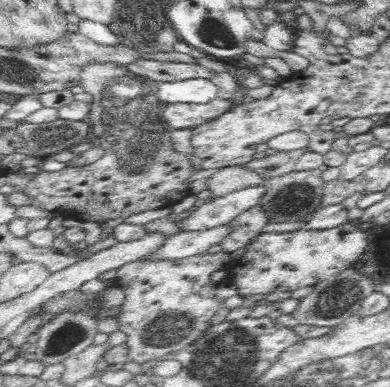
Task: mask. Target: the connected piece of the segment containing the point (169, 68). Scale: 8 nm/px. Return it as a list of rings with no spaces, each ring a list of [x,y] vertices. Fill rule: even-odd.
[[[143,59],[134,60],[127,67],[127,70],[150,78],[154,82],[176,82],[179,80],[188,80],[191,78],[205,78],[210,80],[212,74],[211,68],[204,68],[198,64],[176,64],[176,62],[148,61]]]

